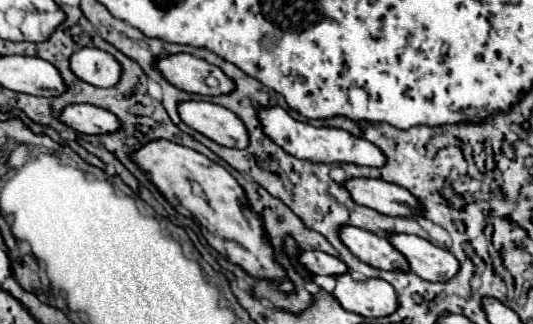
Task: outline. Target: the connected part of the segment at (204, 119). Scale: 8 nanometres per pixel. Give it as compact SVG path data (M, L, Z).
M180 102L180 118L200 134L228 148L246 148L248 130L244 122L224 106L212 102Z

